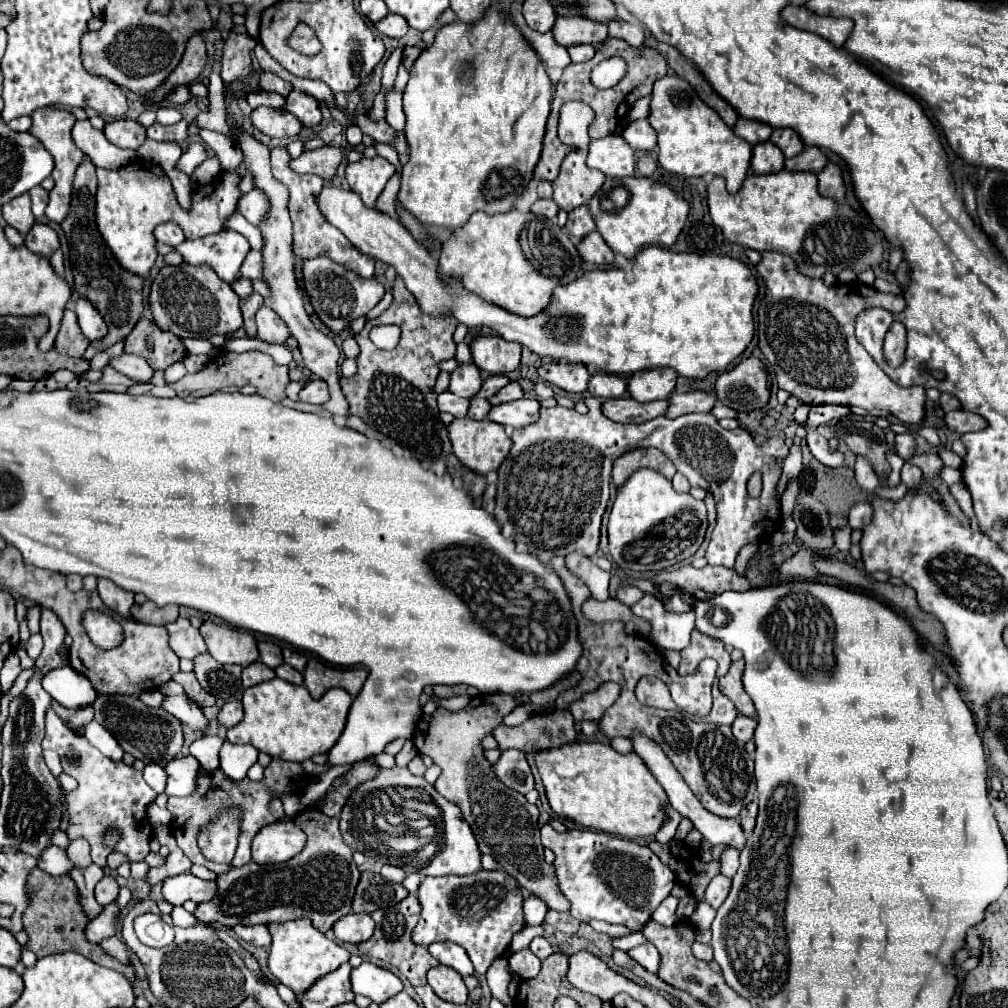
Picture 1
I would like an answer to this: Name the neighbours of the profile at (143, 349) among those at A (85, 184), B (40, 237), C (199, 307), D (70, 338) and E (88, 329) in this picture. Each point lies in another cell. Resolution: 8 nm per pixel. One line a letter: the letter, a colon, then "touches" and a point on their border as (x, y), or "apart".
A: touches (132, 329)
B: apart
C: touches (164, 330)
D: apart
E: apart

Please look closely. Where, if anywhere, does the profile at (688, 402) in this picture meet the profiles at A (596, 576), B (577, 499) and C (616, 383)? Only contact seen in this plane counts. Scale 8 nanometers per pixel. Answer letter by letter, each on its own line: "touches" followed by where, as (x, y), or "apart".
A: apart
B: touches (686, 414)
C: apart

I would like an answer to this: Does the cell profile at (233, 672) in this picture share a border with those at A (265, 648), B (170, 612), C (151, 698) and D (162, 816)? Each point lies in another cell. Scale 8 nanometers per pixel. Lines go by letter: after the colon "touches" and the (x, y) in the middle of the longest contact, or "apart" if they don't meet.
A: apart
B: apart
C: apart
D: apart

